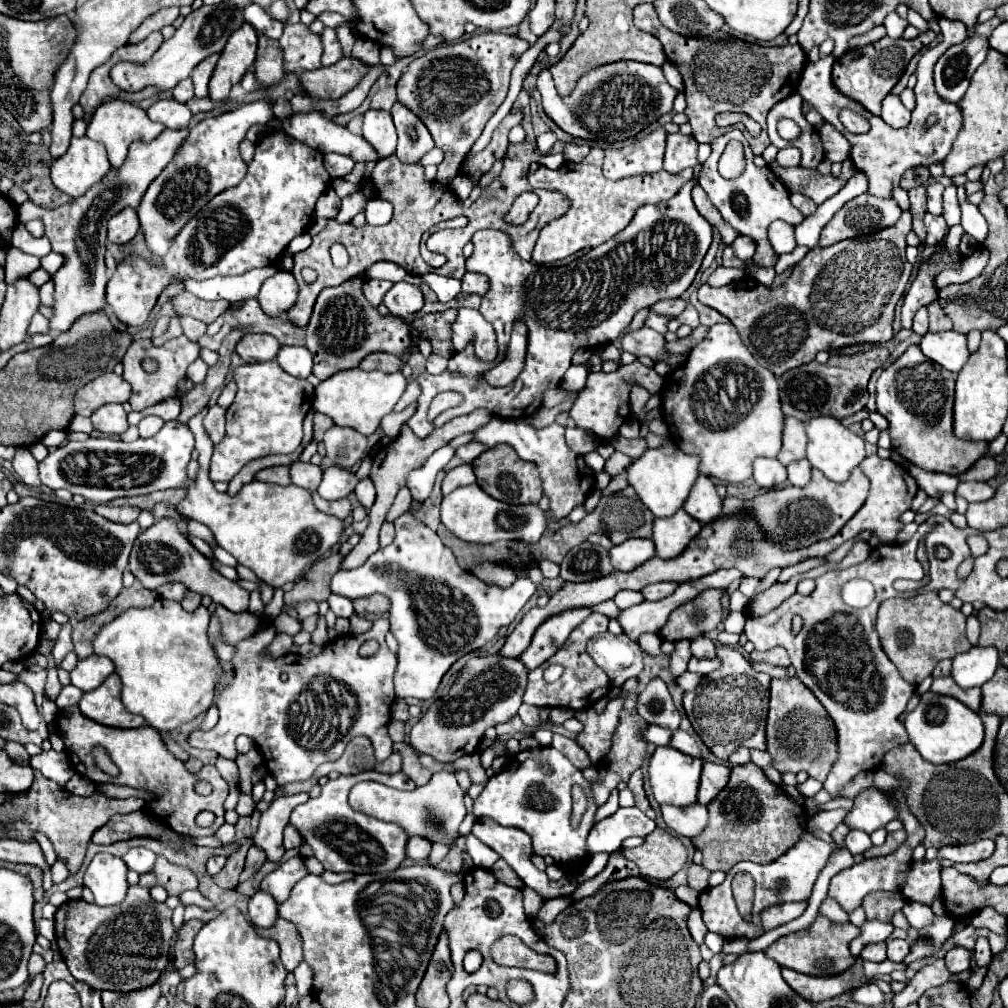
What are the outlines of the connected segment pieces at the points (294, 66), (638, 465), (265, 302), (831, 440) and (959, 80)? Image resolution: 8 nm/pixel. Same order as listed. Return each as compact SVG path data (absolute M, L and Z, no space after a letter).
M287 24L279 38L287 72L315 70L321 66L321 36L311 32L307 26Z
M667 442L661 448L647 450L641 458L633 460L633 464L627 468L627 480L655 518L667 518L683 508L697 476L701 474L699 464L701 460L697 460L697 456L685 454L681 448L677 448L677 444Z
M279 270L275 276L263 282L257 300L267 316L279 316L297 302L297 292L299 292L299 286L293 274Z
M817 416L817 418L809 420L805 430L807 430L807 438L809 438L807 460L811 462L813 468L821 470L833 482L839 482L839 484L845 482L851 476L853 468L857 468L861 464L861 460L865 458L865 440L831 416Z
M971 34L963 42L951 46L934 67L936 90L949 102L959 102L967 92L969 80L977 66L985 60L989 42L985 36Z

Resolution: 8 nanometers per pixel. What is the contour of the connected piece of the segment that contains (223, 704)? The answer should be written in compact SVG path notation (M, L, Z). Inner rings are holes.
M377 618L369 632L361 636L339 636L313 658L285 654L273 660L263 656L263 648L267 648L275 636L275 628L271 626L237 644L237 654L233 658L235 676L215 700L215 706L219 708L219 722L207 732L191 732L189 744L215 750L219 756L235 760L238 755L235 738L245 734L261 750L263 764L277 782L275 798L261 814L259 830L253 836L253 844L267 852L267 860L281 860L285 852L283 828L289 822L289 814L297 804L307 802L307 792L293 796L283 794L285 784L309 780L319 764L337 760L355 736L371 740L379 762L391 756L393 742L387 734L387 724L391 718L389 708L395 700L393 674L397 668L397 654L393 654L385 644L387 632L389 620ZM369 638L379 642L379 650L377 654L363 658L357 650ZM281 672L289 674L287 682L279 678Z

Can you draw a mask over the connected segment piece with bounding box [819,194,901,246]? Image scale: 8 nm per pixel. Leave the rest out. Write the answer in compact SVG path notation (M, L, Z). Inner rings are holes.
M861 194L853 200L849 200L835 216L825 224L825 228L821 230L821 240L819 246L831 246L839 240L847 240L847 238L857 238L857 236L867 236L873 232L879 232L887 226L893 226L899 220L899 204L891 198L883 200L883 198L875 198L871 194Z

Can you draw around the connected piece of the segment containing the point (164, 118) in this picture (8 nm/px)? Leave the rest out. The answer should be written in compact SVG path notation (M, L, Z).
M173 98L157 100L149 110L147 116L153 122L161 122L169 130L181 130L191 124L191 112L185 104L177 104Z

